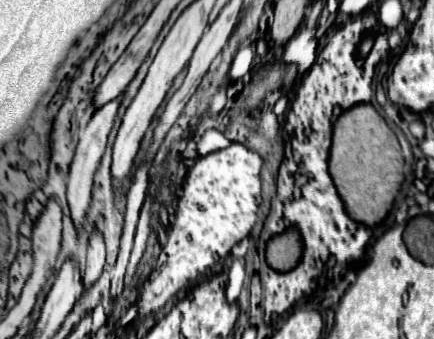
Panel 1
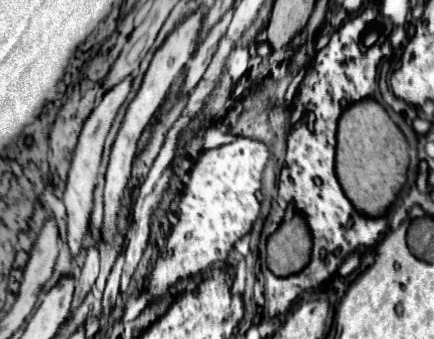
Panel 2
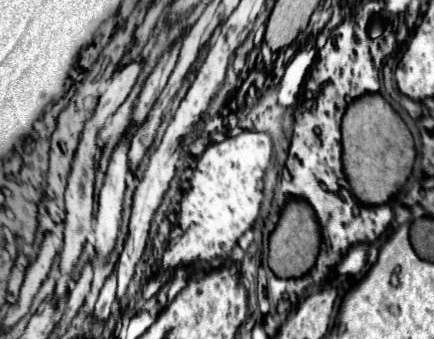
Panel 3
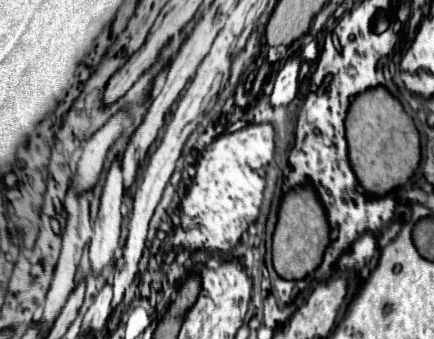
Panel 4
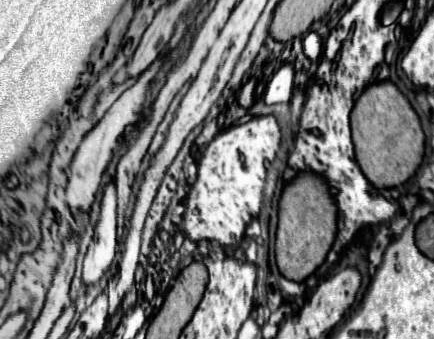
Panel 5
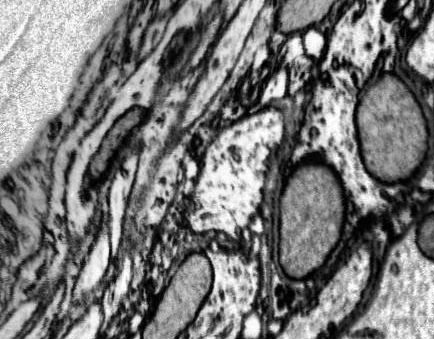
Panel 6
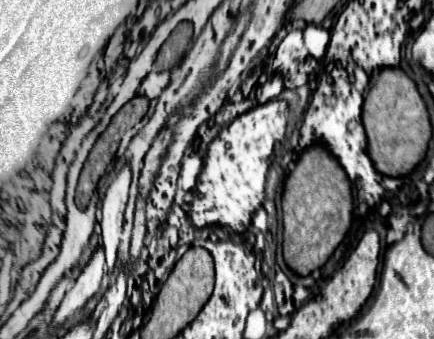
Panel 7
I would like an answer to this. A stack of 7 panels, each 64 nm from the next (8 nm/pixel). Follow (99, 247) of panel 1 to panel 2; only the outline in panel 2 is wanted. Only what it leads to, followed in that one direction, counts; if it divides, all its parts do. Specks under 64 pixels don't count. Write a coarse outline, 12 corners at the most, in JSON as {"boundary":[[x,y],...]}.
{"boundary":[[98,246],[88,248],[72,312],[82,304],[100,272]]}

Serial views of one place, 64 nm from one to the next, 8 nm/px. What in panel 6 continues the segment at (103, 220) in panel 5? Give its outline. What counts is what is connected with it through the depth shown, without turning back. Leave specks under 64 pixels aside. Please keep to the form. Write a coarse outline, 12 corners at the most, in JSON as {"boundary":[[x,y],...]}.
{"boundary":[[108,212],[74,286],[80,302],[110,266]]}

